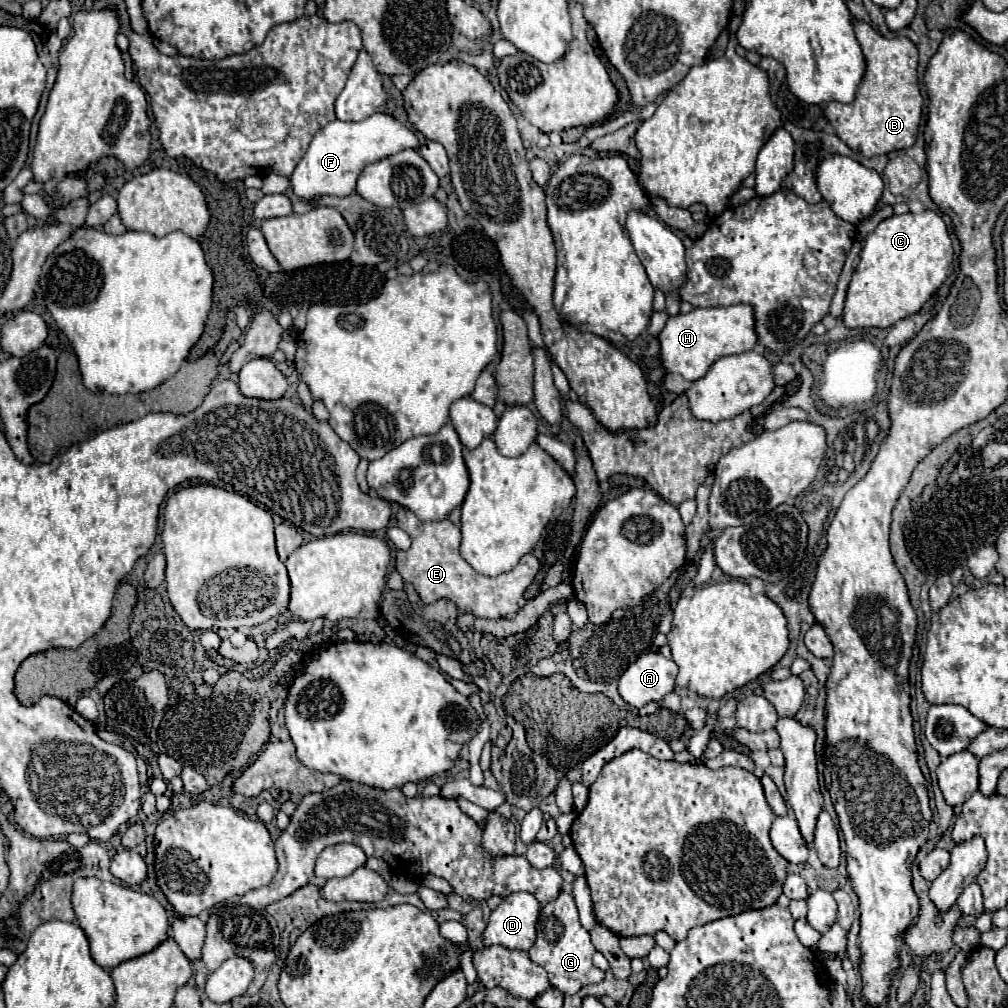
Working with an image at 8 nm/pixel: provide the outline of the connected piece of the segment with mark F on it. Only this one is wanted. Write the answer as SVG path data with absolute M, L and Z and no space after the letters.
M372 114L362 122L340 122L334 120L320 128L310 142L304 158L298 162L290 176L290 186L296 196L308 200L314 196L348 196L356 188L358 174L370 162L378 162L404 148L418 148L418 138L412 130L400 124L390 114Z

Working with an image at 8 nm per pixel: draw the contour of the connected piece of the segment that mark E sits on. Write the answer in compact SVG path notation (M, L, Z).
M400 510L396 514L396 524L412 538L412 546L406 552L396 552L396 570L410 582L422 604L434 604L440 598L446 598L458 606L458 612L470 612L478 618L508 618L514 616L520 608L520 600L524 590L534 580L540 564L532 554L522 556L522 560L510 570L500 576L488 578L478 574L458 552L460 546L460 528L450 520L436 520L436 522L422 522L410 510Z

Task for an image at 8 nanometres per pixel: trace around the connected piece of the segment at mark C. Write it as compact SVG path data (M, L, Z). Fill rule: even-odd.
M908 212L882 220L866 238L860 264L852 272L842 314L844 326L890 328L898 320L916 314L952 272L952 256L954 250L948 228L936 212Z

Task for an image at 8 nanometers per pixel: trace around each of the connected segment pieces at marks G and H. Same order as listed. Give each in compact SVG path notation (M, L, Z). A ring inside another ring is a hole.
M560 892L556 900L550 900L542 906L538 924L536 924L536 942L530 948L530 960L540 964L550 978L550 984L558 988L562 994L570 996L578 992L582 986L598 984L604 980L604 970L596 968L592 962L596 948L590 942L588 930L582 928L578 920L578 910L568 892Z
M748 304L726 308L694 308L688 314L670 316L664 330L658 334L662 368L670 374L680 374L686 380L698 380L706 374L714 360L722 356L742 354L756 346L754 316Z

